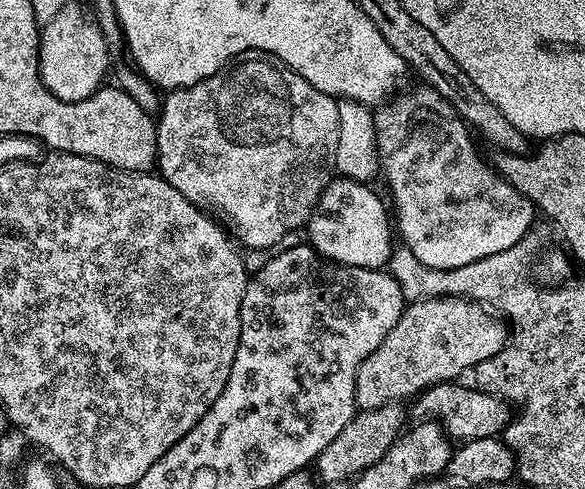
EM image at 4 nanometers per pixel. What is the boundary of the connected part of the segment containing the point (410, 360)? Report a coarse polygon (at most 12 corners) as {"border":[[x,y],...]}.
{"border":[[421,297],[356,371],[375,409],[494,357],[507,328],[478,301]]}

